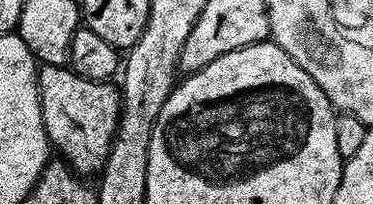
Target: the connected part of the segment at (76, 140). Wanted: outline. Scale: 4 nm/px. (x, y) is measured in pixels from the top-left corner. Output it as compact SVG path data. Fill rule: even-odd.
M42 65L38 70L38 98L46 137L57 152L62 152L61 160L79 175L97 174L110 154L120 112L120 93L112 86L110 81L89 81L61 65Z

